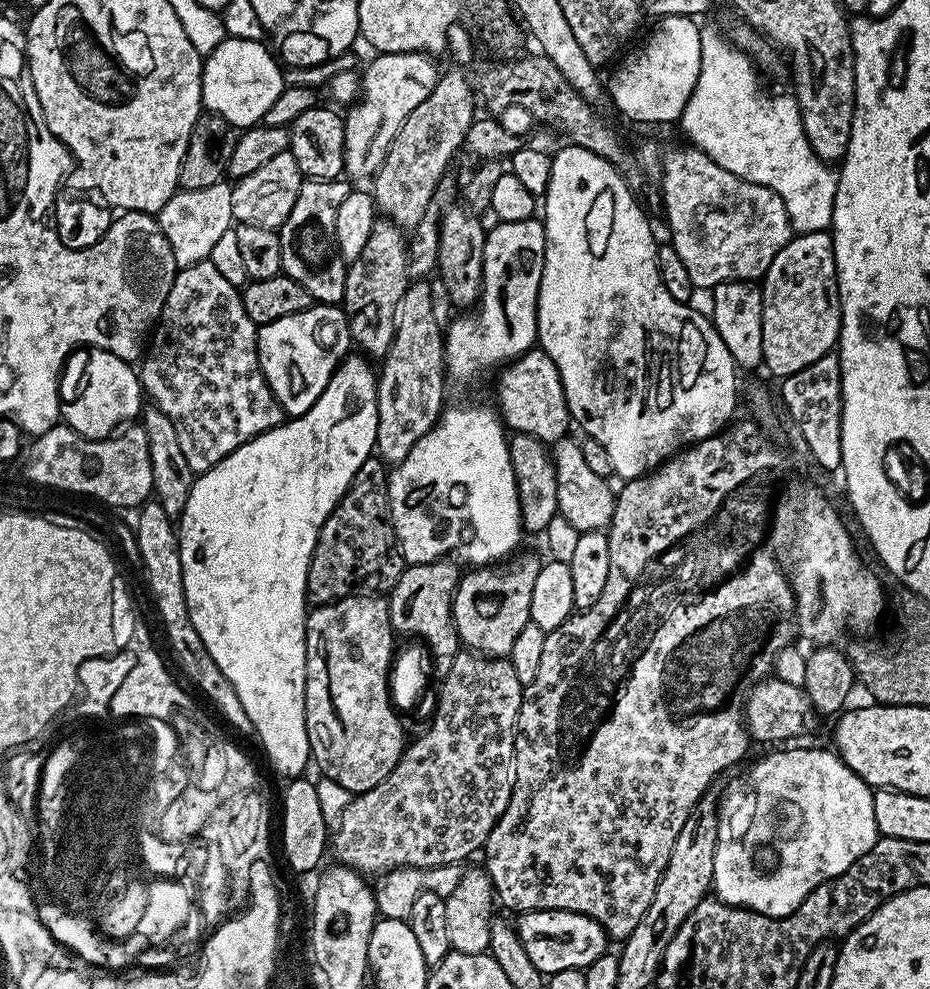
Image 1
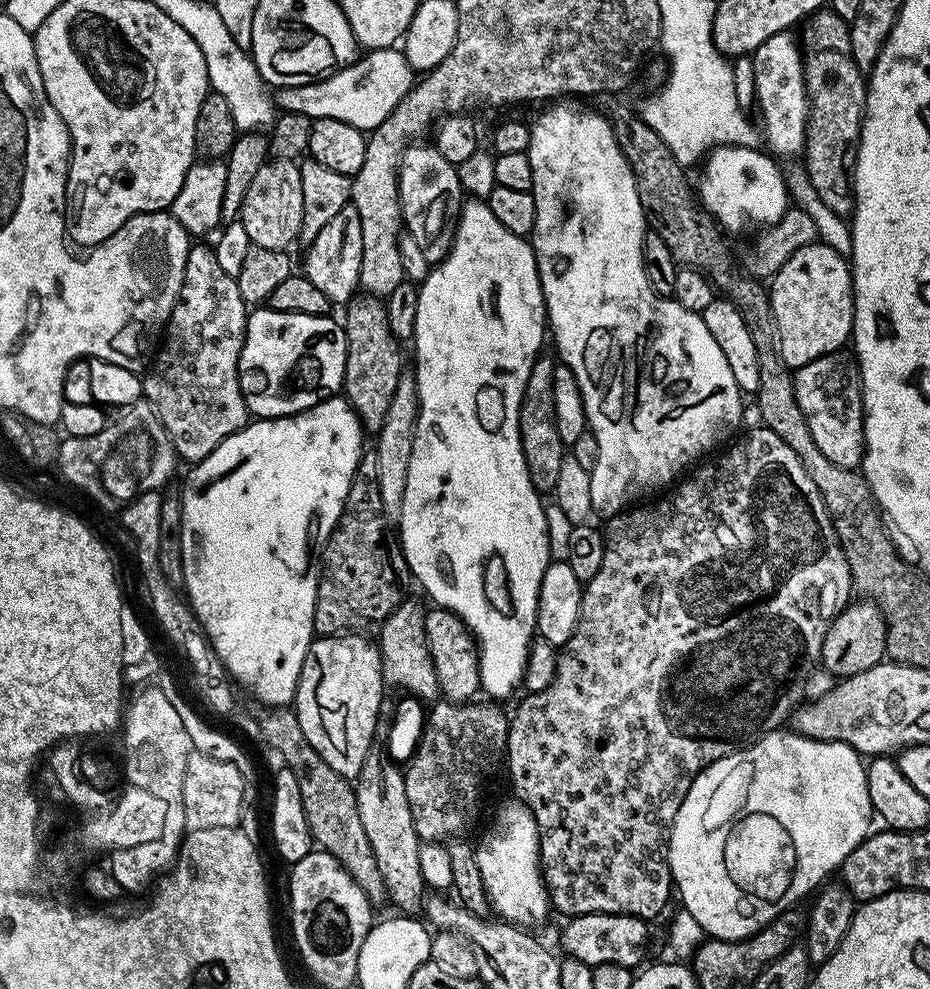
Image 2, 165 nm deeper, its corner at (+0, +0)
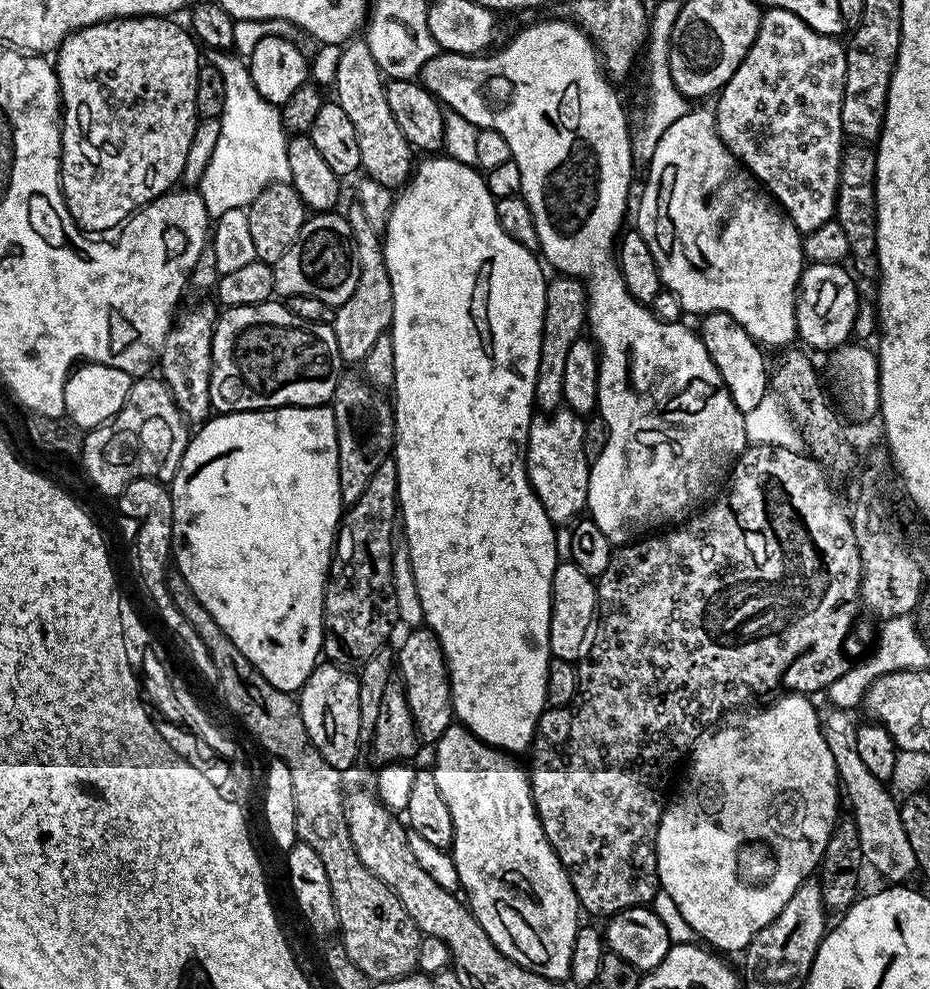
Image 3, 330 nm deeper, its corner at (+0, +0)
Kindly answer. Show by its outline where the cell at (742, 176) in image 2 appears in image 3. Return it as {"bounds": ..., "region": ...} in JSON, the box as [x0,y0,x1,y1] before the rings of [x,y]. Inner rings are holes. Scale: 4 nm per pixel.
{"bounds":[635,107,805,350],"region":[[[693,107],[678,122],[674,122],[655,141],[656,149],[652,152],[652,161],[648,164],[648,177],[644,180],[644,189],[640,192],[640,205],[636,208],[635,231],[646,238],[646,246],[650,246],[650,254],[654,254],[654,262],[658,262],[658,274],[661,285],[678,298],[681,309],[685,313],[697,312],[725,312],[730,314],[744,327],[746,334],[754,338],[756,343],[768,348],[780,348],[784,350],[789,347],[791,340],[797,339],[796,335],[796,294],[800,287],[800,275],[805,270],[804,241],[801,232],[794,226],[790,217],[784,215],[783,208],[762,190],[755,176],[740,163],[740,159],[729,150],[722,142],[722,138],[716,133],[716,113],[711,107]]]}

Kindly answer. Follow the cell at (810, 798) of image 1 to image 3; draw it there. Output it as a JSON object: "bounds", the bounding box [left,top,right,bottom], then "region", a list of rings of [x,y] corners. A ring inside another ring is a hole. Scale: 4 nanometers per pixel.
{"bounds":[658,694,842,953],"region":[[[784,694],[776,699],[780,698],[741,724],[717,727],[708,734],[713,736],[705,735],[693,747],[684,792],[665,807],[658,826],[660,887],[674,898],[674,906],[690,922],[693,933],[721,953],[747,948],[762,926],[778,918],[778,910],[790,902],[794,890],[819,869],[826,842],[836,827],[836,807],[842,804],[834,754],[830,754],[822,721],[808,701],[811,699],[804,694]]]}

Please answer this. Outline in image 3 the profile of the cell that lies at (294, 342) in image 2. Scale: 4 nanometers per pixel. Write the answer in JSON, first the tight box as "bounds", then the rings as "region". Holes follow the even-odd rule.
{"bounds":[210,302,342,413],"region":[[[280,302],[224,308],[217,315],[210,374],[210,400],[217,413],[261,412],[263,408],[315,408],[331,401],[342,375],[338,338],[334,338],[331,324],[306,322],[298,318],[291,307],[283,308],[276,303]]]}

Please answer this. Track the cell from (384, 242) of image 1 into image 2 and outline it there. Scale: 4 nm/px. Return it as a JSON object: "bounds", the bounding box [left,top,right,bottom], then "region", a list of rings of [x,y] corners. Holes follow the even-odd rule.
{"bounds":[342,294,402,434],"region":[[[360,294],[347,301],[346,308],[348,313],[342,316],[342,323],[348,339],[348,353],[342,395],[356,411],[356,417],[360,419],[365,433],[375,434],[380,431],[386,418],[386,410],[390,410],[390,398],[394,398],[394,390],[398,390],[402,375],[402,344],[394,338],[394,334],[390,334],[384,300],[381,297]]]}

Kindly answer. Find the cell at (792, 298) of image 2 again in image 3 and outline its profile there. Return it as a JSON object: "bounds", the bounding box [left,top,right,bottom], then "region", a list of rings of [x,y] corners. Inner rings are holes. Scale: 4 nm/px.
{"bounds":[796,264,857,354],"region":[[[808,264],[800,275],[796,294],[796,335],[799,343],[809,344],[804,346],[817,348],[821,354],[849,343],[851,336],[848,335],[856,324],[857,281],[845,268],[840,264]]]}

